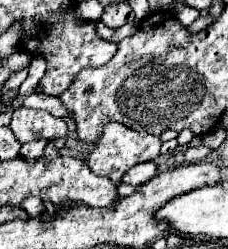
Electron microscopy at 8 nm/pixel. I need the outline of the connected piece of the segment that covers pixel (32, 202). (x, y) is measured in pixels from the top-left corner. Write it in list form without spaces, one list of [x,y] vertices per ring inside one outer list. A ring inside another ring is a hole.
[[[27,198],[27,200],[21,204],[21,208],[23,208],[31,218],[41,218],[41,216],[45,214],[45,206],[43,206],[43,202],[41,202],[39,198]]]

